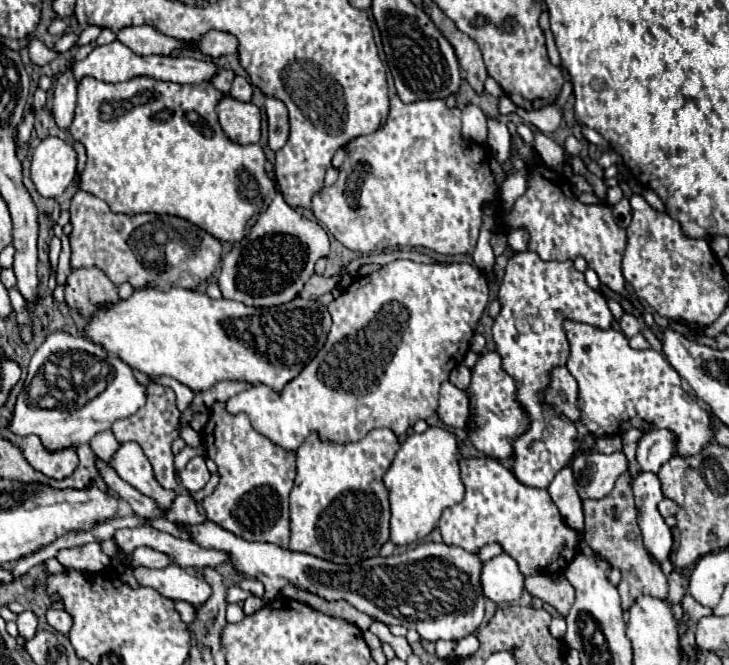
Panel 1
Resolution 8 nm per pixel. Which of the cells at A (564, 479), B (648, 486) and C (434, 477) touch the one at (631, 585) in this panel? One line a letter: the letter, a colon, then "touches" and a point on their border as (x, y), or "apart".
A: touches (583, 515)
B: touches (640, 528)
C: apart

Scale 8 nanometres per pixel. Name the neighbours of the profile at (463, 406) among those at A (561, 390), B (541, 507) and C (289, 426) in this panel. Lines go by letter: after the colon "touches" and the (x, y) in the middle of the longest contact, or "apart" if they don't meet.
A: apart
B: apart
C: touches (438, 394)

